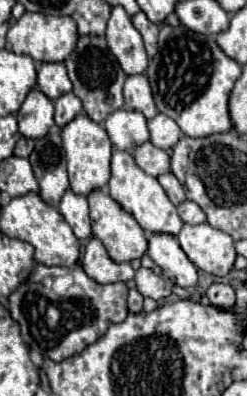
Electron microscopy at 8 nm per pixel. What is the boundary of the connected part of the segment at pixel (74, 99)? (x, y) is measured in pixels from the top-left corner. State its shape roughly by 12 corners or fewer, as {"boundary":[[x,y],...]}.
{"boundary":[[72,92],[54,100],[56,124],[62,128],[82,112],[82,102]]}

